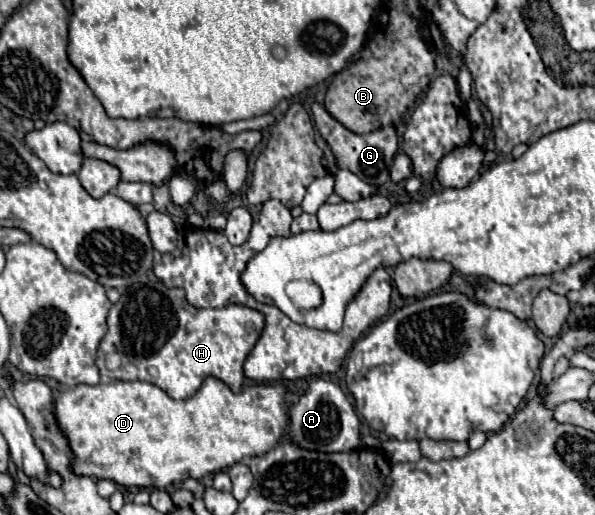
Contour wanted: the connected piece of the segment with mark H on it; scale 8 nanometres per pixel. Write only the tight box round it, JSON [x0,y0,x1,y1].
[96,283,264,399]

